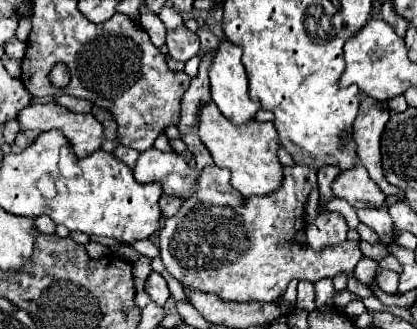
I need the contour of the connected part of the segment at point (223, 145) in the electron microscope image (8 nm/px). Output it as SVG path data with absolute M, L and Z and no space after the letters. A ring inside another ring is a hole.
M207 103L201 107L199 113L199 137L209 149L209 153L213 155L213 161L219 167L231 169L231 187L237 189L243 197L271 195L273 191L277 191L277 187L281 187L283 165L277 157L281 143L279 143L277 129L271 121L267 123L249 121L247 125L237 127L229 123L229 119L221 115L221 111L217 111L215 103Z

